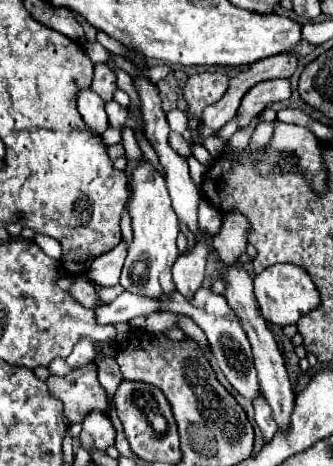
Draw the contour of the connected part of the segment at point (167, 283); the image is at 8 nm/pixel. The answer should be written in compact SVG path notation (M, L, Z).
M142 159L140 167L132 173L132 193L134 197L128 207L132 217L132 243L128 247L128 257L122 267L120 285L130 293L160 299L162 295L172 295L176 289L170 269L174 265L174 259L178 259L180 255L176 247L178 217L174 215L174 209L170 205L162 175L146 159Z

